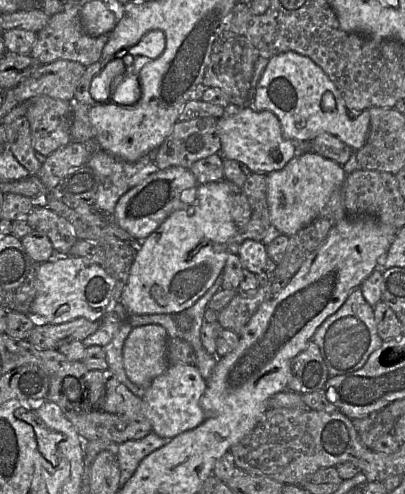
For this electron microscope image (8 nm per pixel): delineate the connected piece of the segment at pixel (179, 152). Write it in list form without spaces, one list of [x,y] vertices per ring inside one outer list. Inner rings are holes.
[[[201,117],[188,121],[178,120],[157,149],[154,163],[160,170],[171,167],[190,169],[196,161],[219,154],[220,151],[218,119]]]

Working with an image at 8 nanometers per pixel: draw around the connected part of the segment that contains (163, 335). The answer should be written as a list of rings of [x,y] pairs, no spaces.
[[[158,324],[134,327],[123,346],[123,365],[127,377],[146,388],[170,365],[167,360],[168,333]]]

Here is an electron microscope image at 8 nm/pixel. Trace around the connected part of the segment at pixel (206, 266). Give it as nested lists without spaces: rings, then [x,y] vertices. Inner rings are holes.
[[[227,181],[198,185],[194,203],[171,213],[155,232],[142,241],[120,300],[126,312],[131,315],[173,315],[192,307],[223,272],[228,257],[228,242],[235,233]]]

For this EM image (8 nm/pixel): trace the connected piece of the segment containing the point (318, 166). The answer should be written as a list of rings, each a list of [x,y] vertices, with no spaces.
[[[312,151],[294,156],[284,168],[267,174],[267,203],[270,223],[288,237],[320,214],[333,192],[342,188],[347,173],[342,165]]]

